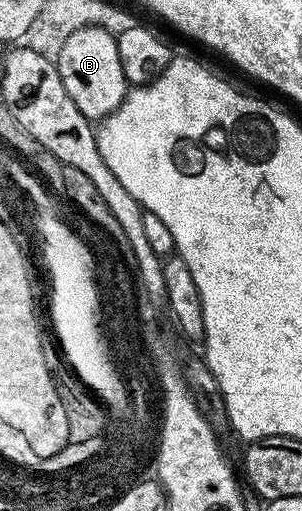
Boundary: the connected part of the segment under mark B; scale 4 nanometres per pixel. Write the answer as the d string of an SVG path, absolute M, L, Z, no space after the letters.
M83 25L65 39L58 68L65 90L81 115L92 123L102 122L103 118L108 117L129 92L125 71L121 71L117 37L99 25Z

